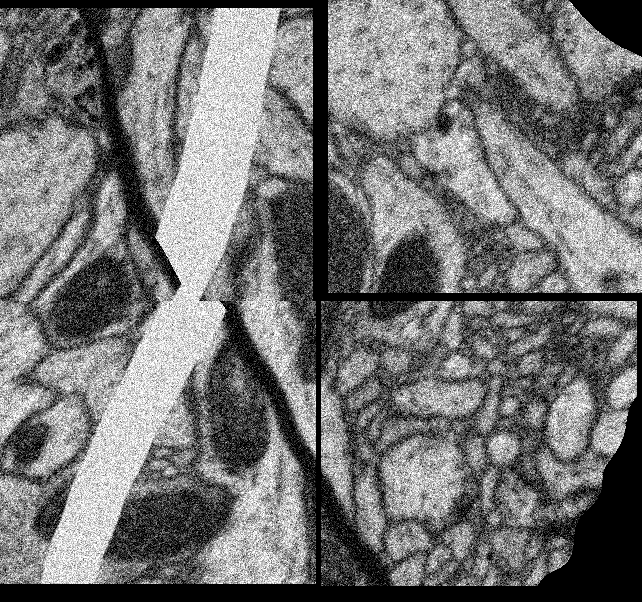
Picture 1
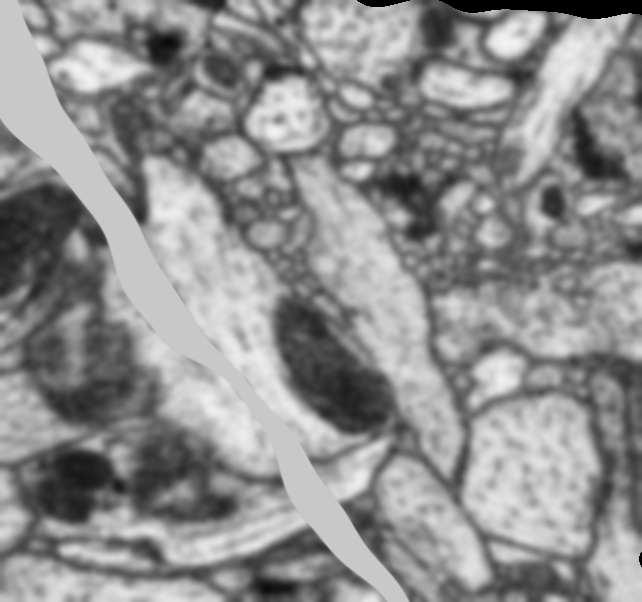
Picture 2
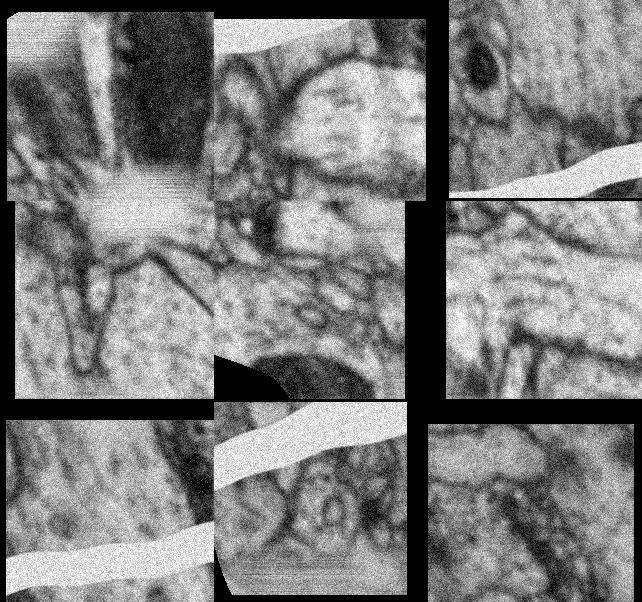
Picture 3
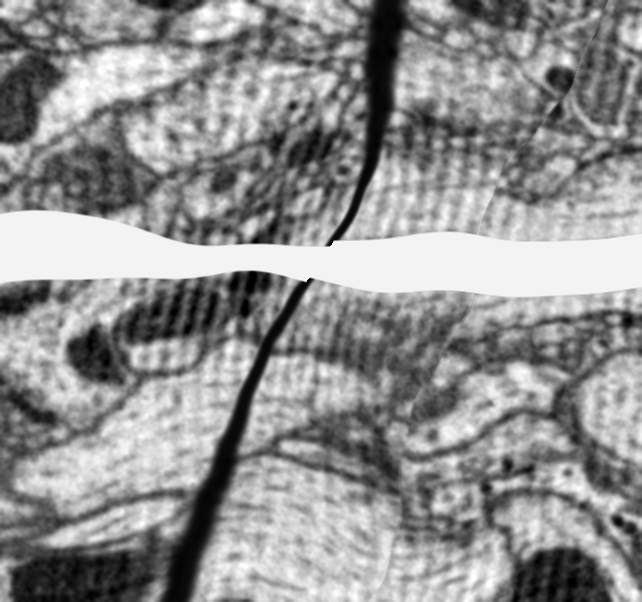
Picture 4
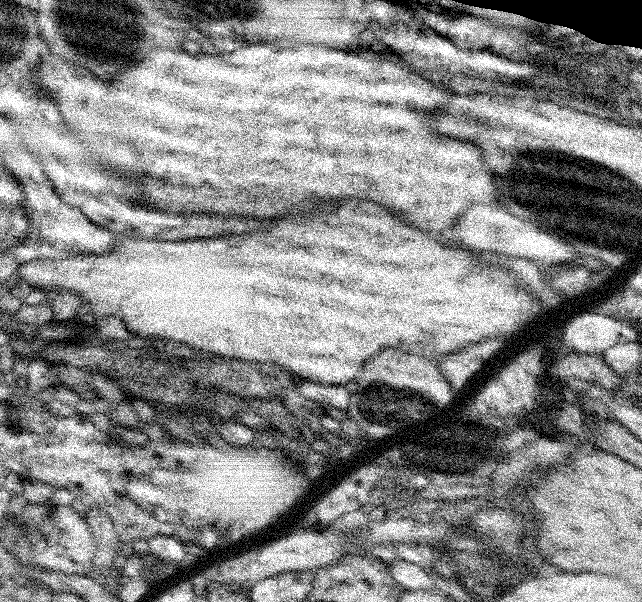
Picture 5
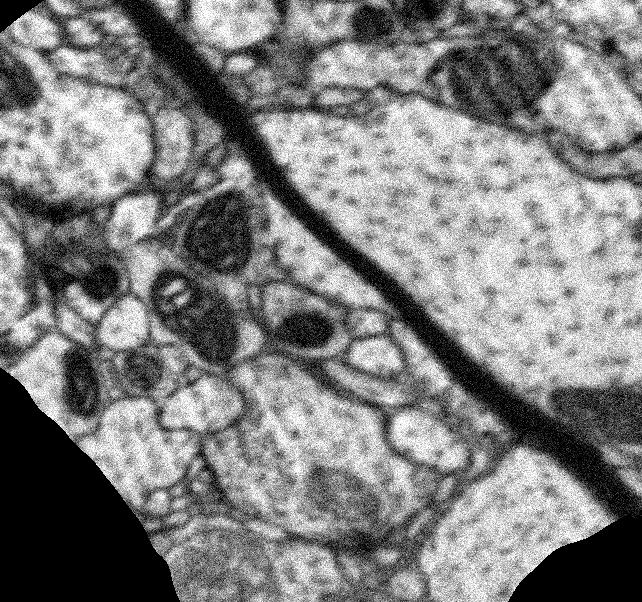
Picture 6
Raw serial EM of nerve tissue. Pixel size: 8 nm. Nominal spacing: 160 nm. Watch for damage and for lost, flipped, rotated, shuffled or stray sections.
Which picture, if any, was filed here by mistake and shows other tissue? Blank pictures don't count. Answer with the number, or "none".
6

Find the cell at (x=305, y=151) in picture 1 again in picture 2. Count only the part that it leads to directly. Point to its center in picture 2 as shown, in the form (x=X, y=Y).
(x=420, y=513)

